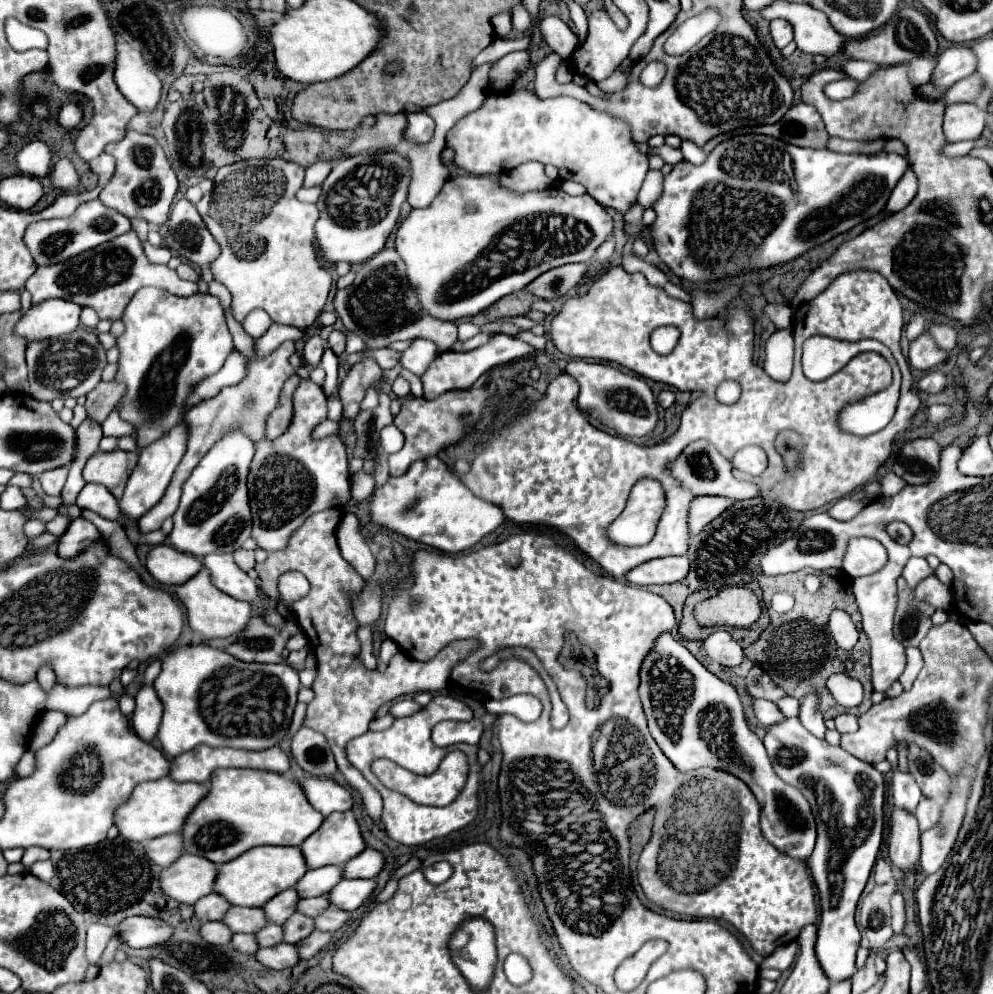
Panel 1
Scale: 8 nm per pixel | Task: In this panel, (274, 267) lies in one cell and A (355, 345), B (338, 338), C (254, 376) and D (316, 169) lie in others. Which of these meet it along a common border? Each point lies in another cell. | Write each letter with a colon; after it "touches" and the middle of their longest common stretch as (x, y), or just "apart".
A: apart
B: apart
C: touches (233, 316)
D: touches (304, 177)

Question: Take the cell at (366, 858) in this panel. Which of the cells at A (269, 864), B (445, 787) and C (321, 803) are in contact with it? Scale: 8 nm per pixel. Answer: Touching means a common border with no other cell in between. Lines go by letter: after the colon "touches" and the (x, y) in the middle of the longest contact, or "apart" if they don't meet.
A: apart
B: apart
C: apart

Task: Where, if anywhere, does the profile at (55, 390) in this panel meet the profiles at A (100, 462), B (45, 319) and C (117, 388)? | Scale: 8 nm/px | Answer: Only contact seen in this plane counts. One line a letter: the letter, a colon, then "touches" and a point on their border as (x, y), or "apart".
A: apart
B: touches (54, 336)
C: touches (92, 389)

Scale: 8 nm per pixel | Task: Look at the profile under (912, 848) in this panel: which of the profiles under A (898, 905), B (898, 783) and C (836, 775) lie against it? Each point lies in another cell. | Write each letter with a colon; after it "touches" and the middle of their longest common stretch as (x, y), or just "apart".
A: apart
B: touches (903, 807)
C: touches (885, 819)

